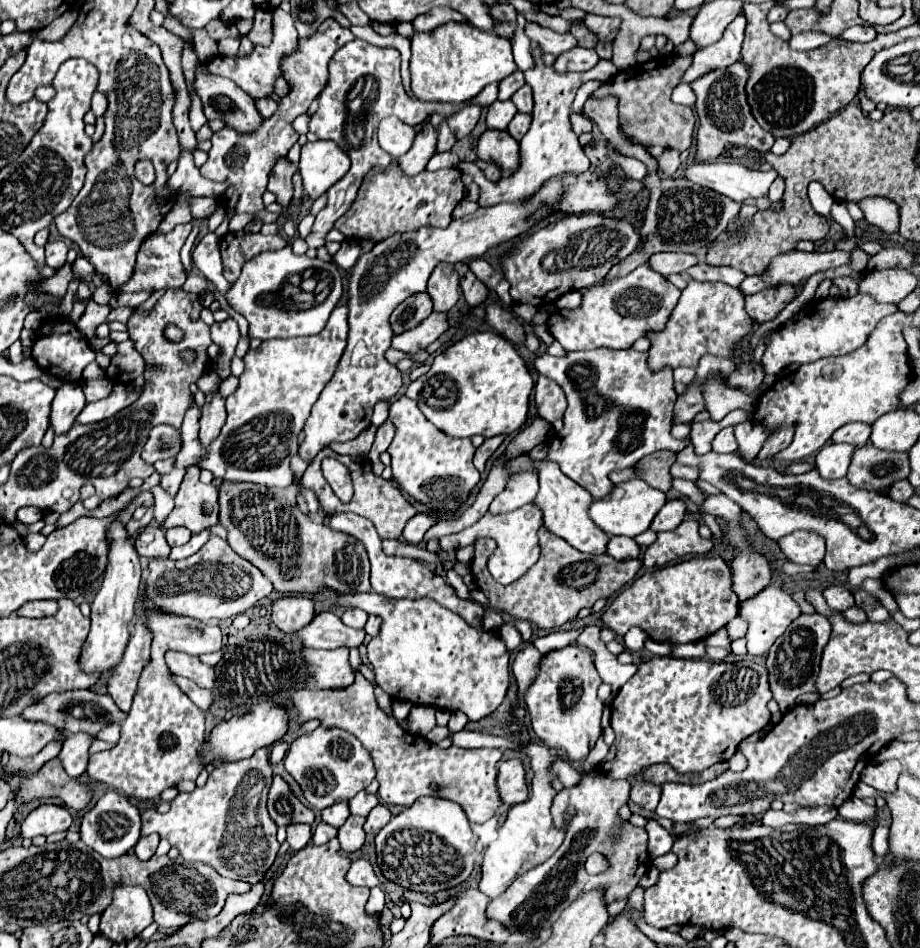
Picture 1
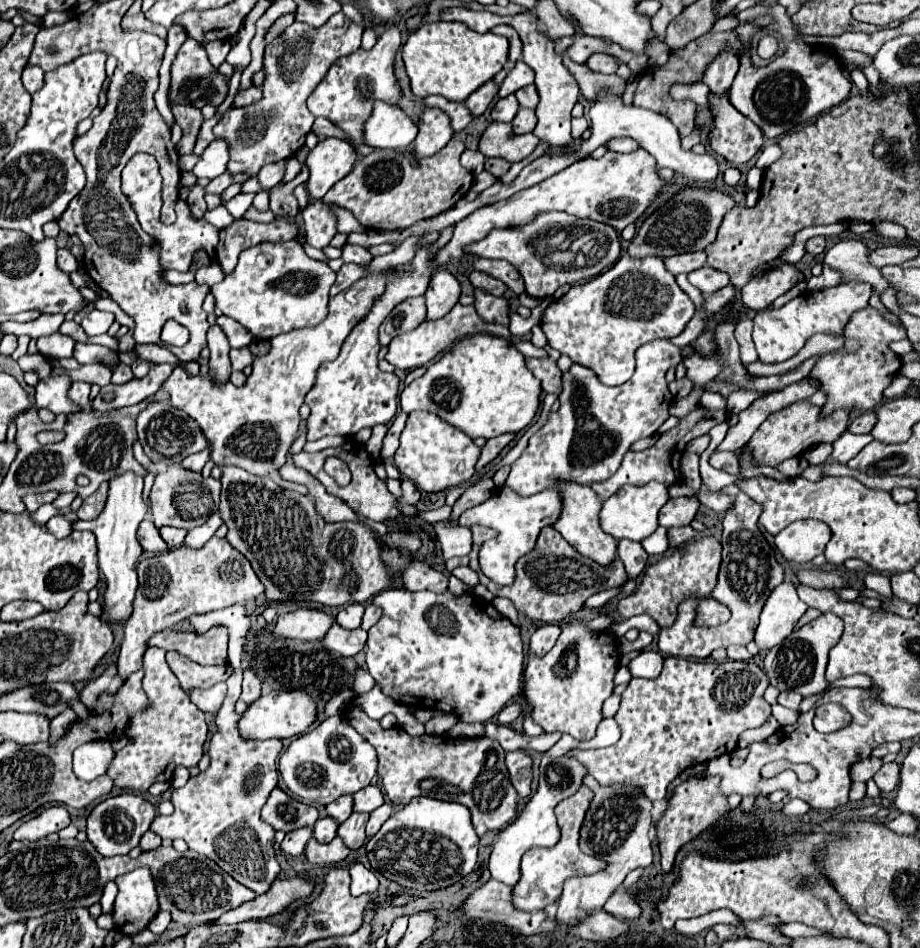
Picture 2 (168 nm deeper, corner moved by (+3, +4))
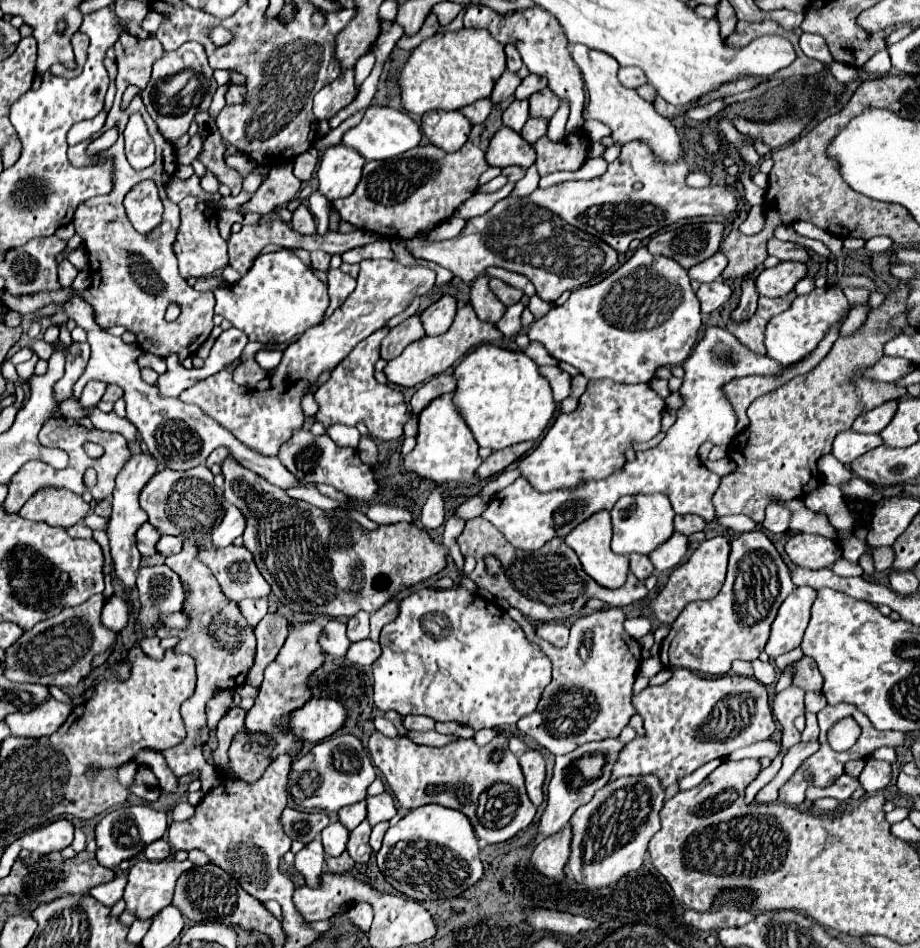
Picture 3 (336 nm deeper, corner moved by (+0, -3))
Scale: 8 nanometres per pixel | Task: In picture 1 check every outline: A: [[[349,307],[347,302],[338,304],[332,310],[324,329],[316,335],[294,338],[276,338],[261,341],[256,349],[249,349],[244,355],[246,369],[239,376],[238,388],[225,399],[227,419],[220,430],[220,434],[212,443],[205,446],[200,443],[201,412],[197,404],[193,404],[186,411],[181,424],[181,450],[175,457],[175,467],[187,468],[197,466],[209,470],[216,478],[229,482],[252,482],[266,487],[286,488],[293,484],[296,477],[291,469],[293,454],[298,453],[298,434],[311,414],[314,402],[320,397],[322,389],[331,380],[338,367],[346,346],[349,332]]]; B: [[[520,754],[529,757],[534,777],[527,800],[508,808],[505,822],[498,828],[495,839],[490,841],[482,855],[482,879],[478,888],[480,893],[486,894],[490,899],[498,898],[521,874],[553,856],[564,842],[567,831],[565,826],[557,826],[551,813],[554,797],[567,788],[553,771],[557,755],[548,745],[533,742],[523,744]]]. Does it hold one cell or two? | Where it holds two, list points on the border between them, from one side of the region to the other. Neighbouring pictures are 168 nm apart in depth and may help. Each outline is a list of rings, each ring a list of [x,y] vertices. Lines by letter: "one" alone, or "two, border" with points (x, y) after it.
A: one
B: one

